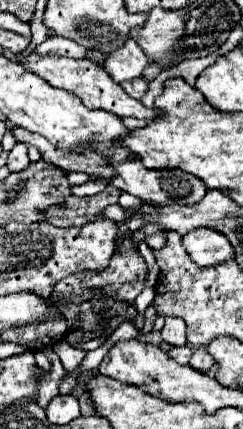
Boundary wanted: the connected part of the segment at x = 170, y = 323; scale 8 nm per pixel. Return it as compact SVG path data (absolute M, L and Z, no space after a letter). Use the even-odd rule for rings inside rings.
M166 317L162 339L172 347L186 345L186 323L180 317Z

